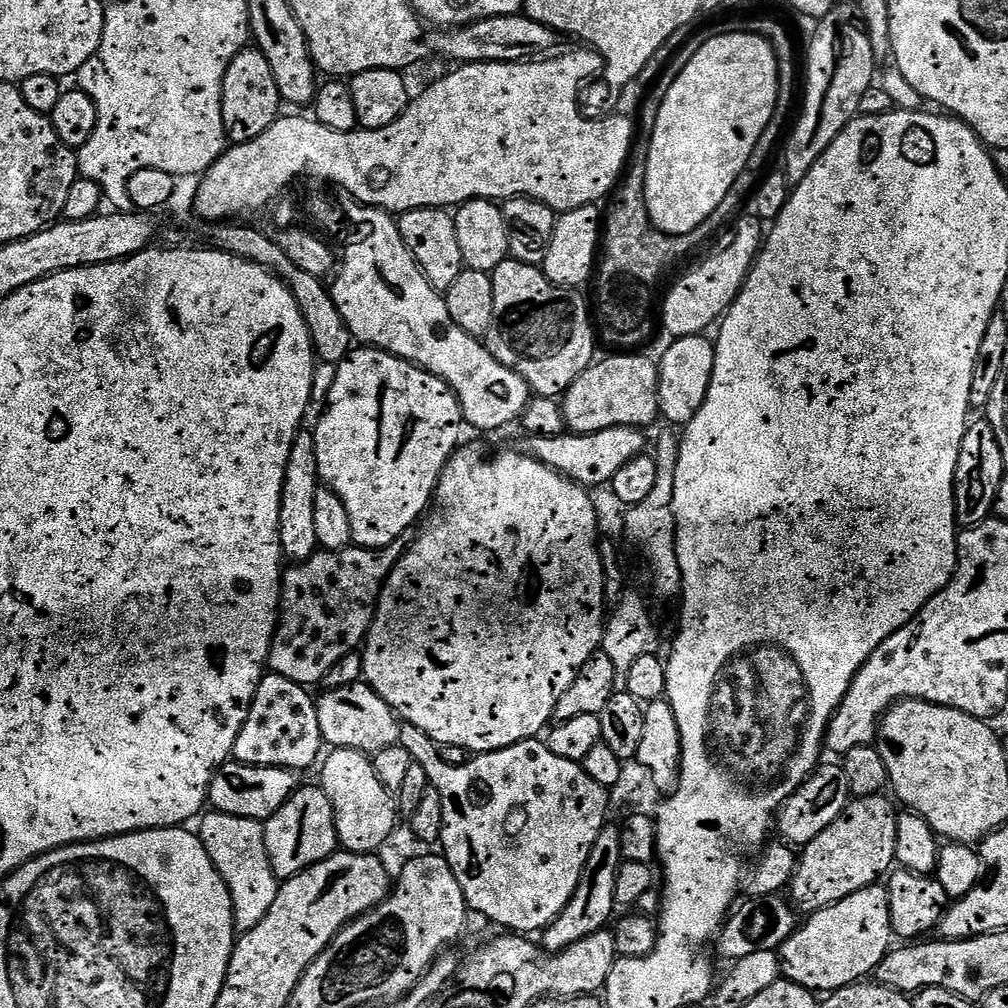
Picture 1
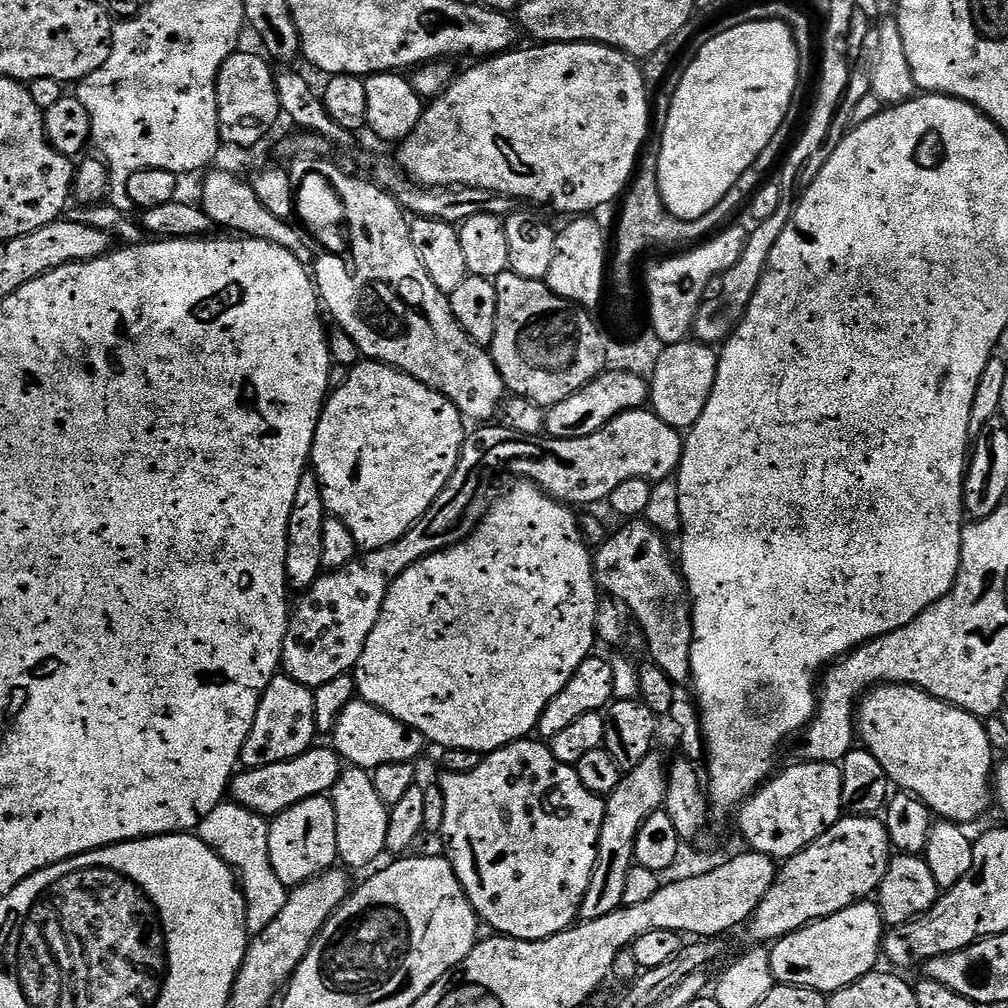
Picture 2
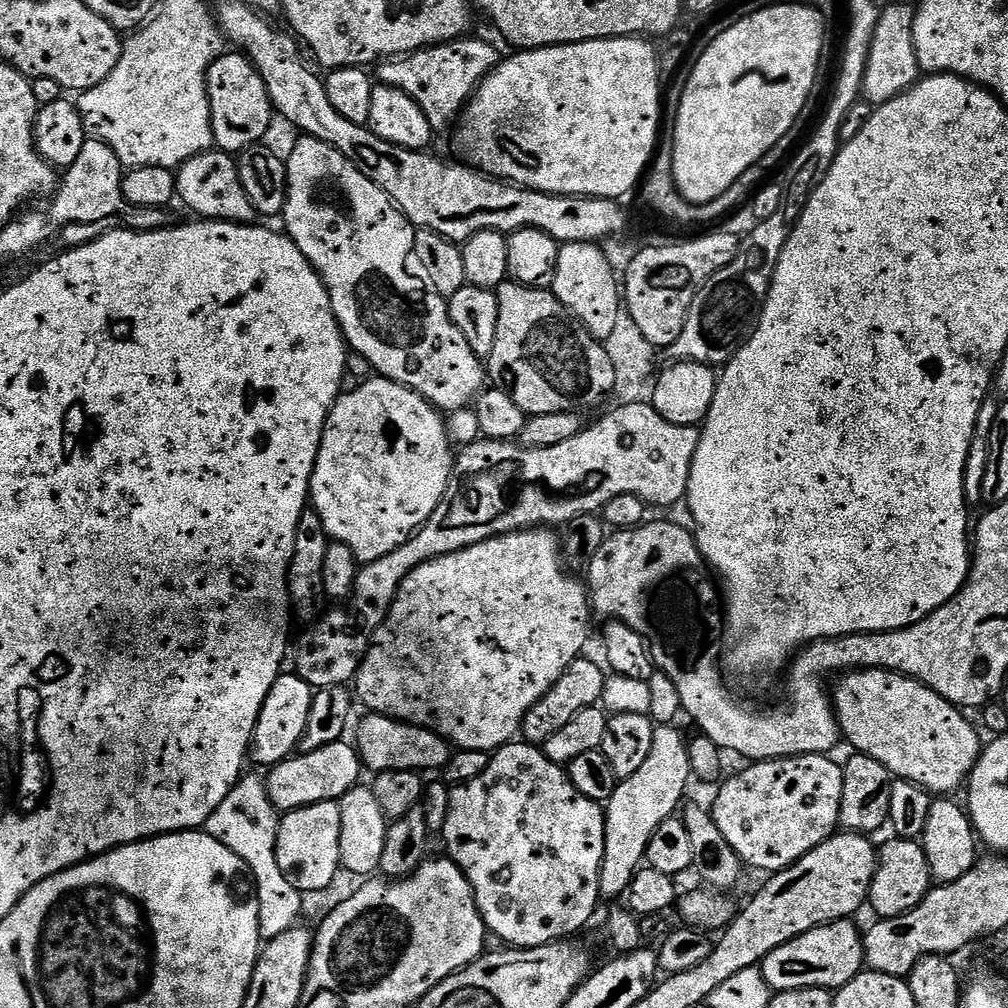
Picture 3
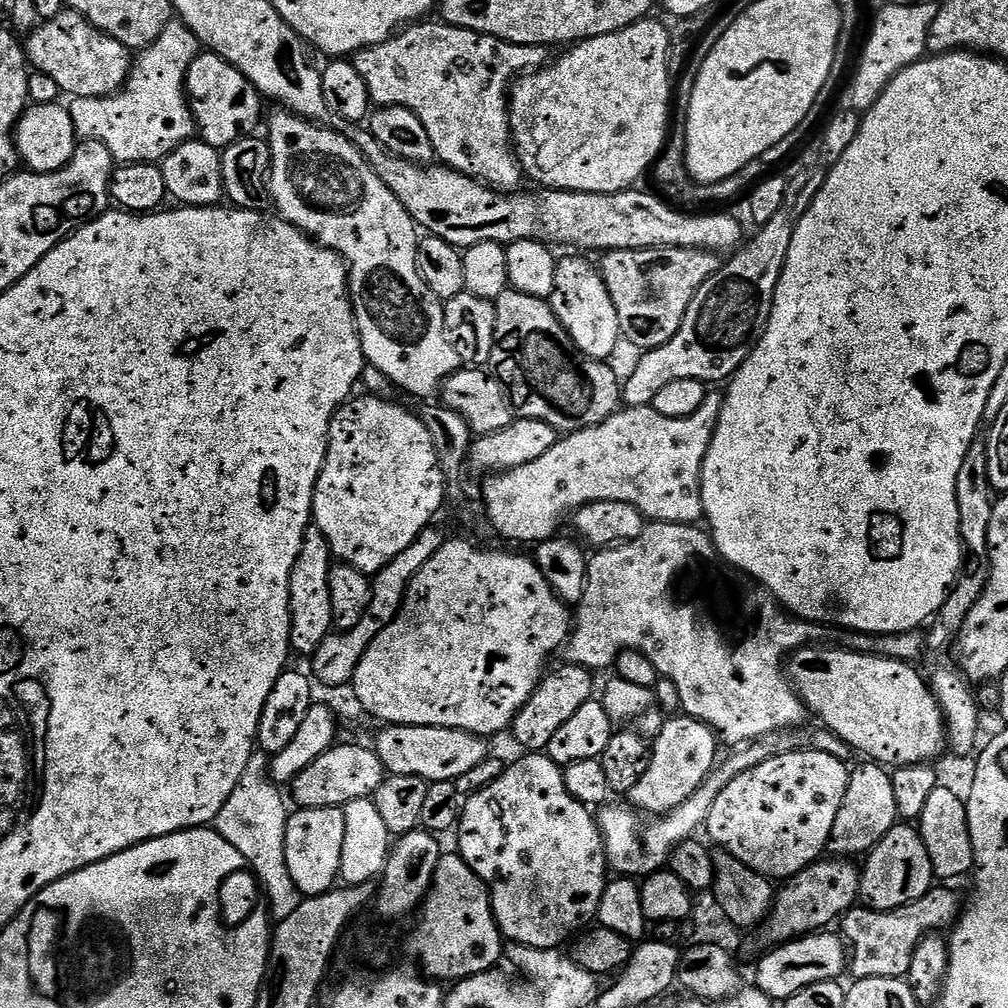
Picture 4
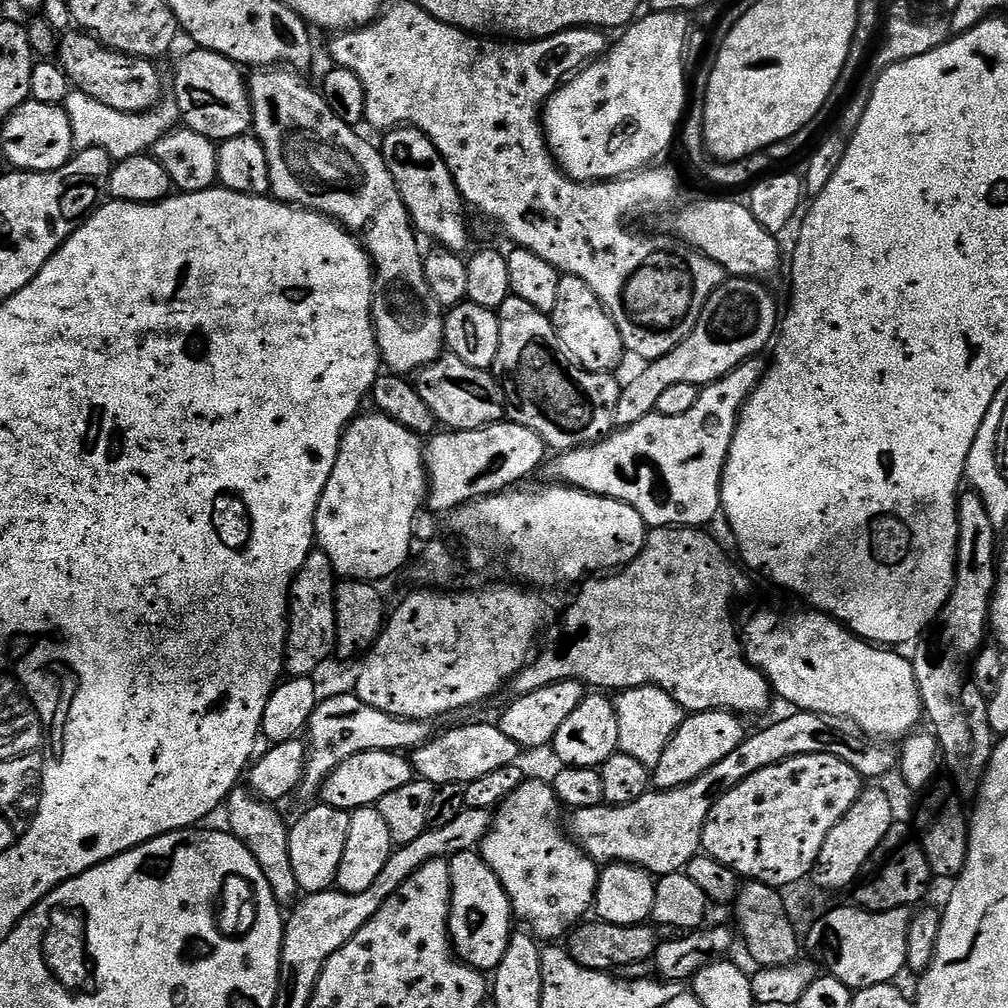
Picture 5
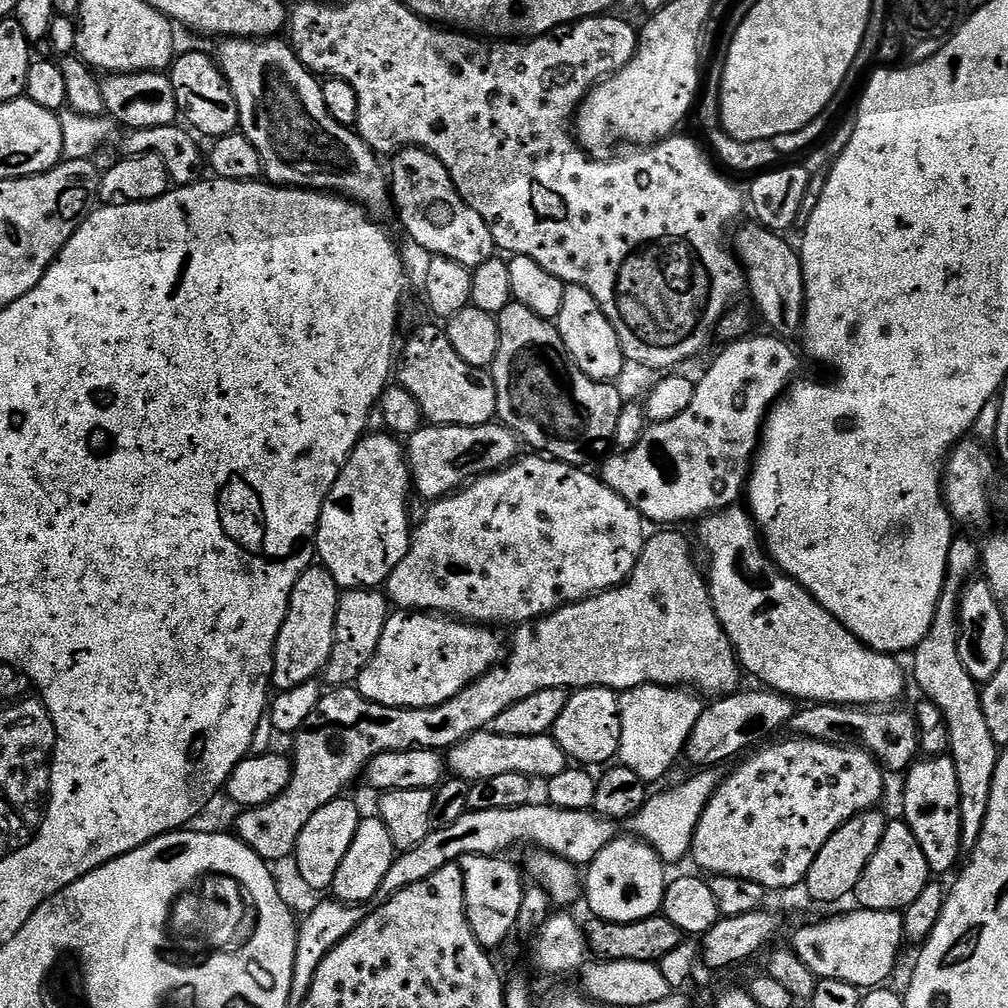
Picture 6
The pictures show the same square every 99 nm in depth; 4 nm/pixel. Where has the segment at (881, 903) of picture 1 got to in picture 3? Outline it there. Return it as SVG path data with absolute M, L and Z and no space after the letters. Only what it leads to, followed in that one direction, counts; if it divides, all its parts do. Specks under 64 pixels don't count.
M851 919L836 920L810 930L774 950L762 965L764 977L773 992L802 990L810 986L838 990L846 986L865 967L864 938Z

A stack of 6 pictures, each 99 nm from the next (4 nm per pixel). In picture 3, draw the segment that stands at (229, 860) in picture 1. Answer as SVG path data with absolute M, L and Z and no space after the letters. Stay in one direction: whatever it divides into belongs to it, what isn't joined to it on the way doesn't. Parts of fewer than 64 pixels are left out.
M245 774L230 790L230 794L222 798L222 806L218 806L214 814L210 814L203 826L203 831L218 838L222 846L234 850L234 854L238 854L238 858L252 871L260 939L264 942L278 938L278 934L286 934L286 930L297 927L299 920L296 919L299 918L306 900L305 893L286 882L286 874L282 874L282 866L278 866L276 839L280 829L280 818L281 813L277 812L268 797L265 777Z

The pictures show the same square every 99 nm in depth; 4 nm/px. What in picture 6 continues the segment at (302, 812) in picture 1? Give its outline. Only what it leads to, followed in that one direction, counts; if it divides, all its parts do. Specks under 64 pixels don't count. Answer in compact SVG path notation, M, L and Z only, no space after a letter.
M341 798L326 802L322 810L318 810L302 826L302 834L298 834L294 861L304 884L314 891L320 892L331 889L334 882L334 874L338 874L338 866L342 866L342 858L346 858L346 850L350 850L350 842L354 842L354 834L358 830L362 813L354 801L349 798Z

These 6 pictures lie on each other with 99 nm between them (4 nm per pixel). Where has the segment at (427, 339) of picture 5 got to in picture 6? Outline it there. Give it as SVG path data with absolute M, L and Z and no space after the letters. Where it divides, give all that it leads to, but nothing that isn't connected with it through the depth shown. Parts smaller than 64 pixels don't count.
M224 38L219 41L220 49L214 52L215 59L218 61L220 71L224 73L228 79L230 90L234 94L234 98L238 102L238 114L240 115L239 131L243 132L246 138L250 138L250 142L254 142L254 146L258 150L258 154L264 163L263 175L267 177L273 184L279 184L285 188L310 188L313 190L323 190L333 194L339 194L349 200L355 200L357 204L368 209L369 213L377 214L384 207L389 207L390 204L390 180L380 169L377 153L373 152L368 147L360 135L352 128L342 126L338 122L334 122L334 118L330 118L330 110L326 110L326 102L322 102L322 90L320 89L321 81L317 79L313 73L309 72L304 64L292 51L287 43L283 44L283 39L280 38Z

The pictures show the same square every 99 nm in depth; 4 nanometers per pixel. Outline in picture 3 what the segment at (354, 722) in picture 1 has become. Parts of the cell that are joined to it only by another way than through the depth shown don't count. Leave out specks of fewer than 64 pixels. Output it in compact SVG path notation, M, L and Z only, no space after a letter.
M379 714L365 715L365 720L356 728L354 747L360 753L360 763L369 773L386 770L410 770L428 774L431 768L443 769L450 759L450 745L444 737L419 724L405 724L403 720L393 720Z

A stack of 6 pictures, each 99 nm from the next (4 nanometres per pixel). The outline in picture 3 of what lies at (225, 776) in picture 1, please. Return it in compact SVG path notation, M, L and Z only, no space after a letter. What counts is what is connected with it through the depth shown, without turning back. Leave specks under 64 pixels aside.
M339 740L330 746L322 746L322 750L310 750L293 754L280 764L271 765L267 773L266 783L268 797L277 812L293 812L306 806L314 806L318 802L340 801L351 789L361 783L360 753L351 743Z

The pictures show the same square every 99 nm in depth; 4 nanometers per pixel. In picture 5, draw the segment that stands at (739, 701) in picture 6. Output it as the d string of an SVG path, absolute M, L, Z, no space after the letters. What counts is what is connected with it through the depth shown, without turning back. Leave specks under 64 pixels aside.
M694 712L685 715L677 732L670 738L658 760L656 767L650 772L650 780L657 789L667 790L689 784L694 778L706 774L714 762L722 762L730 750L734 750L744 741L745 721L735 712Z

